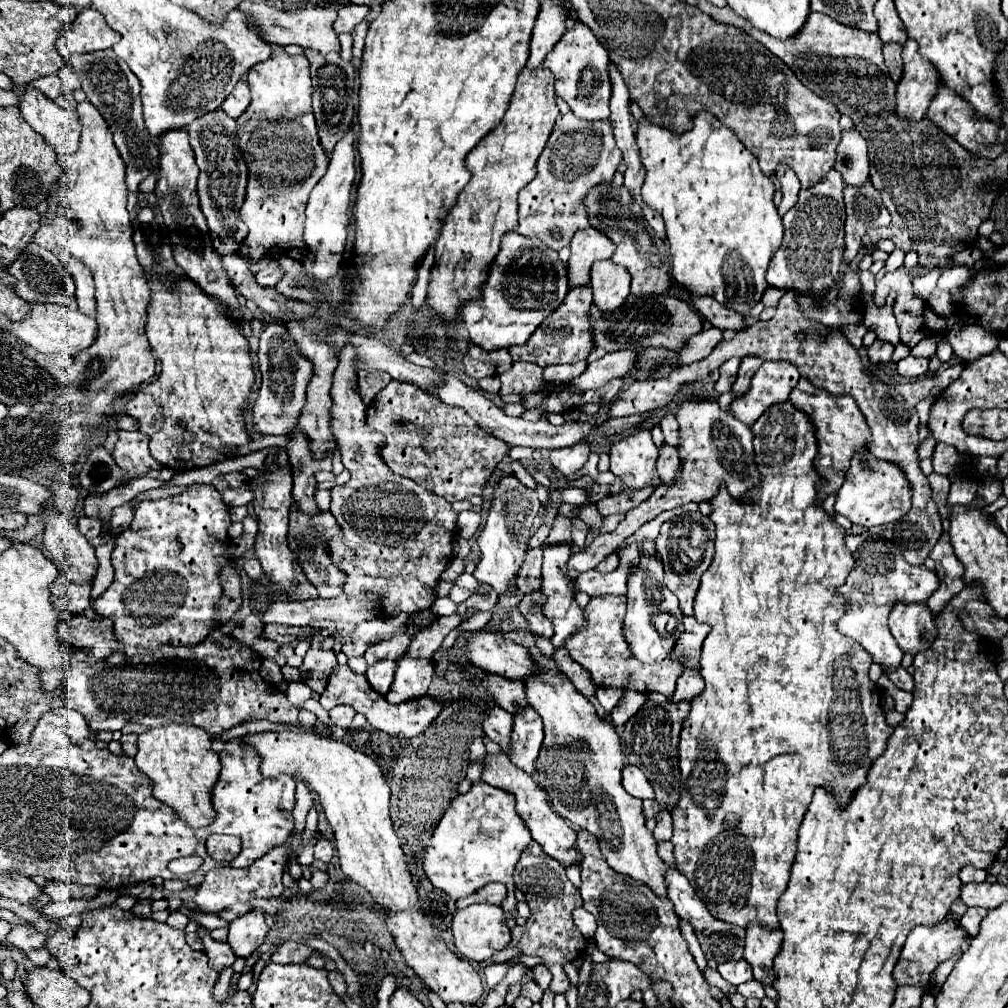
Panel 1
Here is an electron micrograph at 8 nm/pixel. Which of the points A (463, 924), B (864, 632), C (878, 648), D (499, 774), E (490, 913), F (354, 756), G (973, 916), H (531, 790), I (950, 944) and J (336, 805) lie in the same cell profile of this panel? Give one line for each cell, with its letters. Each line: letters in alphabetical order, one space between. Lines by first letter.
A E
B C
D H
F J
G
I

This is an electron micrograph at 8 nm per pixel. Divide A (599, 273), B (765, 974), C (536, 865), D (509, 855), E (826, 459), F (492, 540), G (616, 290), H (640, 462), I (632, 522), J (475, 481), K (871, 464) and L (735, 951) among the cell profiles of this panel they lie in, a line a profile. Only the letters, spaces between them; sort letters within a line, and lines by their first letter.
A G
B
C
D
E
F
H
I
J
K
L

